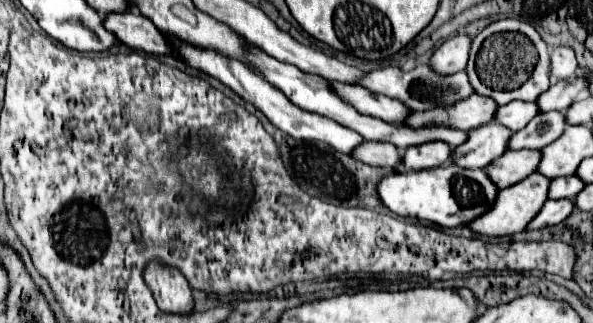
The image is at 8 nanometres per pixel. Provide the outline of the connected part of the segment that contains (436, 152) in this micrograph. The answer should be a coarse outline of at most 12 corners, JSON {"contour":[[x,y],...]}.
{"contour":[[442,141],[408,147],[404,165],[428,169],[448,163],[450,145]]}

